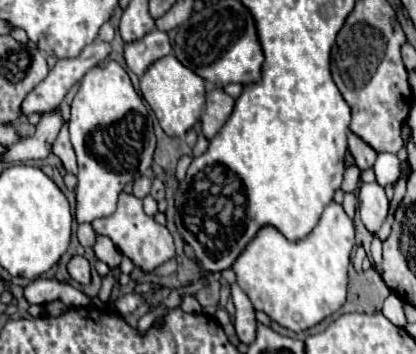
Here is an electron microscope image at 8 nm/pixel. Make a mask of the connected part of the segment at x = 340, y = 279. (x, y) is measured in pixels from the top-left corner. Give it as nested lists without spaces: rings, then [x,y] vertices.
[[[332,201],[314,231],[300,243],[290,243],[282,233],[274,231],[274,227],[262,227],[254,243],[236,259],[232,271],[256,311],[266,313],[274,323],[294,333],[302,333],[344,305],[352,249],[352,219]]]

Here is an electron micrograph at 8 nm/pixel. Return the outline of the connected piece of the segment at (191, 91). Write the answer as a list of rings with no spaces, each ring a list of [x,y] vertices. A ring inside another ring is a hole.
[[[166,55],[158,61],[154,61],[146,73],[140,77],[140,93],[146,99],[146,103],[152,107],[160,127],[170,137],[182,137],[188,129],[194,127],[198,121],[202,107],[204,107],[204,79],[184,67],[174,55]]]

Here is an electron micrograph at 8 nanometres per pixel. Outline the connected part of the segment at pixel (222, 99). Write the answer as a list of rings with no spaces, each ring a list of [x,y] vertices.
[[[214,89],[206,95],[206,111],[202,115],[202,131],[206,139],[212,139],[228,121],[234,109],[234,99],[222,89]]]

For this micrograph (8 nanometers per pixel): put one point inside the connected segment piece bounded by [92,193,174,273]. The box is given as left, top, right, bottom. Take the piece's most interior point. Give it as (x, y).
(149, 245)

